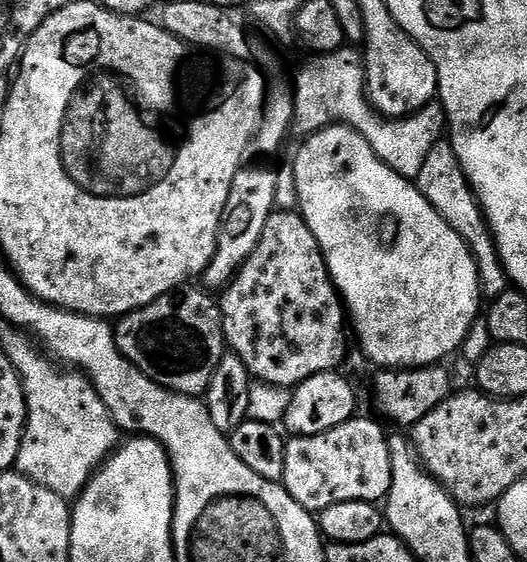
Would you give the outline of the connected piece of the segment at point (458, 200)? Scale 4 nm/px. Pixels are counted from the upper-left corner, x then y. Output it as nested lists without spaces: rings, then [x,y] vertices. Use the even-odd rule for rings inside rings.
[[[437,141],[426,152],[426,160],[422,160],[422,168],[414,180],[414,185],[430,200],[432,207],[462,236],[462,240],[470,248],[470,252],[476,261],[476,267],[480,273],[480,293],[485,299],[491,300],[498,297],[503,290],[509,289],[508,273],[500,265],[500,258],[496,255],[496,246],[492,240],[492,232],[488,228],[488,221],[484,218],[484,212],[480,208],[458,160],[454,156],[451,145],[447,141]]]

